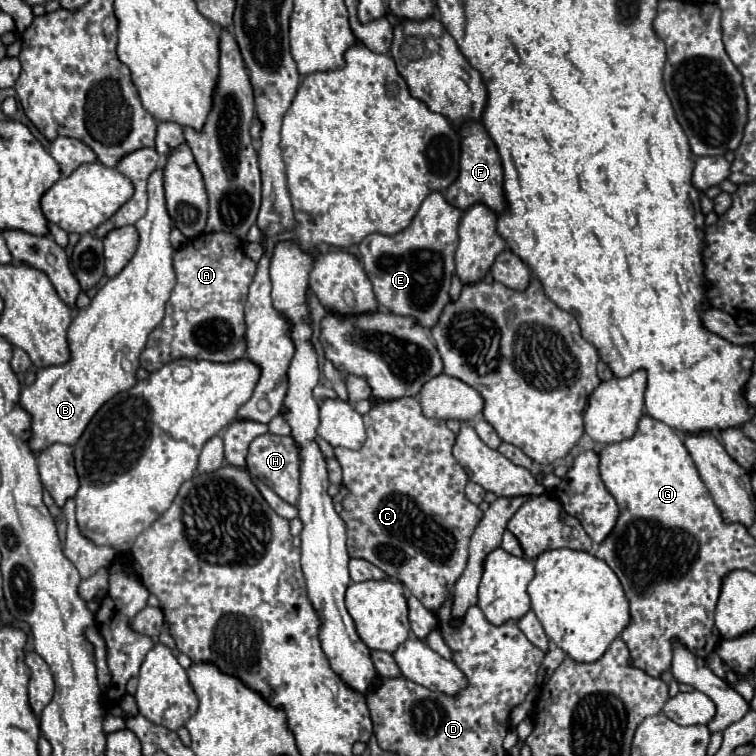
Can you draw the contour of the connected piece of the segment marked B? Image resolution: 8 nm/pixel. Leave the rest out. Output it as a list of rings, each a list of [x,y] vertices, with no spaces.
[[[158,167],[148,179],[148,213],[136,223],[136,229],[140,233],[140,245],[130,263],[116,275],[112,277],[92,299],[92,303],[86,309],[80,309],[68,329],[68,343],[72,357],[64,365],[54,365],[40,369],[36,373],[36,381],[28,385],[22,395],[20,395],[20,405],[22,409],[30,415],[30,439],[28,447],[32,453],[40,453],[46,447],[54,443],[64,443],[64,445],[76,445],[80,435],[84,433],[86,425],[94,417],[94,413],[116,393],[128,391],[136,383],[136,369],[138,369],[138,357],[146,345],[146,339],[154,327],[164,317],[164,307],[170,297],[170,291],[176,283],[174,267],[172,267],[172,255],[174,249],[170,245],[170,231],[172,231],[172,221],[166,211],[166,199],[164,199],[164,169]]]

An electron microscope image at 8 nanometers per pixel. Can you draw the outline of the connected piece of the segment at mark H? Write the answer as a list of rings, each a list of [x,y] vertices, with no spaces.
[[[260,435],[252,441],[250,451],[248,451],[248,471],[252,477],[260,477],[280,499],[284,499],[290,505],[296,505],[298,495],[300,495],[300,469],[298,469],[298,449],[292,441],[292,437],[282,437],[282,435]]]

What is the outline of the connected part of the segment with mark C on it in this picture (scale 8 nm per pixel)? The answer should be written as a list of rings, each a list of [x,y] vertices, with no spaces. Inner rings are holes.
[[[414,397],[378,403],[364,415],[364,425],[368,439],[362,449],[334,449],[344,473],[342,483],[350,489],[342,501],[344,509],[340,513],[348,529],[348,553],[354,559],[366,559],[376,565],[390,579],[398,579],[428,611],[436,613],[466,569],[470,535],[482,519],[478,505],[470,503],[464,495],[468,475],[452,455],[456,435],[446,427],[444,419],[424,417]]]

